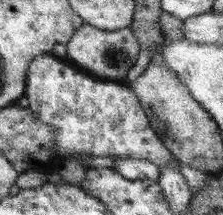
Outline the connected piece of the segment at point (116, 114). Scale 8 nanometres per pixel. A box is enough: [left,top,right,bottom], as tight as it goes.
[24,53,207,194]

